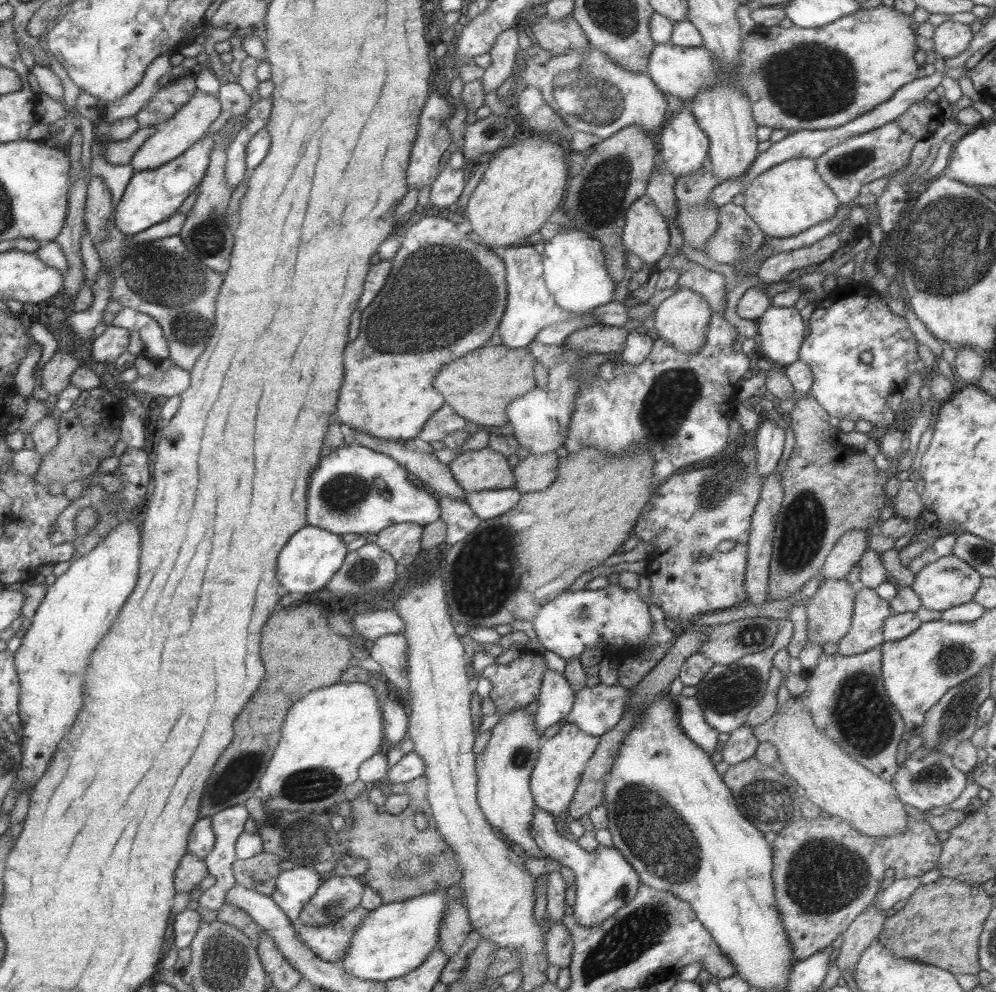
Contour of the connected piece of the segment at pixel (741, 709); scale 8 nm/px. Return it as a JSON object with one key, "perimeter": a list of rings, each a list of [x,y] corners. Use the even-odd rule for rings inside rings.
{"perimeter":[[[778,619],[778,634],[773,644],[761,652],[746,654],[739,660],[728,665],[714,664],[695,685],[694,694],[705,722],[719,732],[728,732],[746,724],[748,712],[761,700],[766,691],[768,677],[771,671],[771,658],[777,650],[786,646],[793,632],[789,619]]]}

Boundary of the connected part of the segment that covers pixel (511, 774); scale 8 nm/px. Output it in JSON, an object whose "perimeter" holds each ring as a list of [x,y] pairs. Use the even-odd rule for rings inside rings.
{"perimeter":[[[523,708],[500,715],[499,721],[490,730],[485,748],[474,756],[476,801],[486,821],[505,835],[507,842],[520,846],[525,855],[547,859],[528,833],[535,807],[529,788],[530,774],[538,759],[540,746],[546,739],[534,726],[534,714],[525,713]]]}

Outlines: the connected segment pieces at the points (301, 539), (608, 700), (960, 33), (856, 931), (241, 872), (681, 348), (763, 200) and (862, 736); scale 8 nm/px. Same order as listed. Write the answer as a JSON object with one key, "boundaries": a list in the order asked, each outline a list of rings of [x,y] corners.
{"boundaries":[[[[315,526],[297,530],[279,551],[276,575],[282,592],[290,592],[297,598],[305,592],[319,592],[342,565],[347,552],[346,544],[337,534],[331,534]]],[[[599,683],[592,687],[584,686],[574,693],[571,710],[564,720],[567,723],[576,724],[583,732],[591,736],[600,737],[621,720],[624,711],[624,698],[626,698],[626,688],[618,684],[605,686]]],[[[951,19],[939,22],[932,33],[934,53],[944,60],[960,60],[960,54],[969,48],[973,35],[969,25],[953,22]]],[[[872,903],[844,930],[842,933],[843,943],[836,958],[836,965],[841,976],[845,975],[843,969],[847,969],[847,974],[851,976],[861,952],[877,941],[885,918],[885,912],[879,912],[877,906]]],[[[265,851],[251,858],[235,859],[231,870],[234,882],[243,888],[270,896],[273,892],[273,882],[281,872],[279,870],[280,860],[279,855]]],[[[679,287],[654,309],[652,320],[658,336],[673,345],[678,353],[690,355],[703,346],[705,327],[713,311],[708,302],[698,292]]],[[[807,157],[787,159],[758,174],[745,186],[742,207],[765,236],[790,237],[829,220],[836,213],[840,203],[822,181],[815,165],[815,159]]],[[[879,647],[848,657],[837,652],[831,655],[821,653],[817,657],[813,670],[804,674],[806,687],[798,698],[809,711],[817,730],[823,732],[831,742],[845,751],[849,758],[889,783],[892,781],[892,774],[898,769],[895,753],[897,744],[902,741],[904,722],[897,709],[889,702],[889,697],[886,696],[881,680],[881,657],[882,652]]]]}

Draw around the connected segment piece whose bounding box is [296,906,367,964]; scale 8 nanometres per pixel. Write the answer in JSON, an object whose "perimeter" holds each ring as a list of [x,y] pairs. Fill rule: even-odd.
{"perimeter":[[[359,906],[329,925],[311,927],[299,925],[299,922],[296,922],[296,932],[299,940],[317,958],[324,962],[339,964],[345,957],[345,951],[349,947],[349,939],[353,937],[355,927],[361,925],[365,915],[367,915],[367,910]]]}

